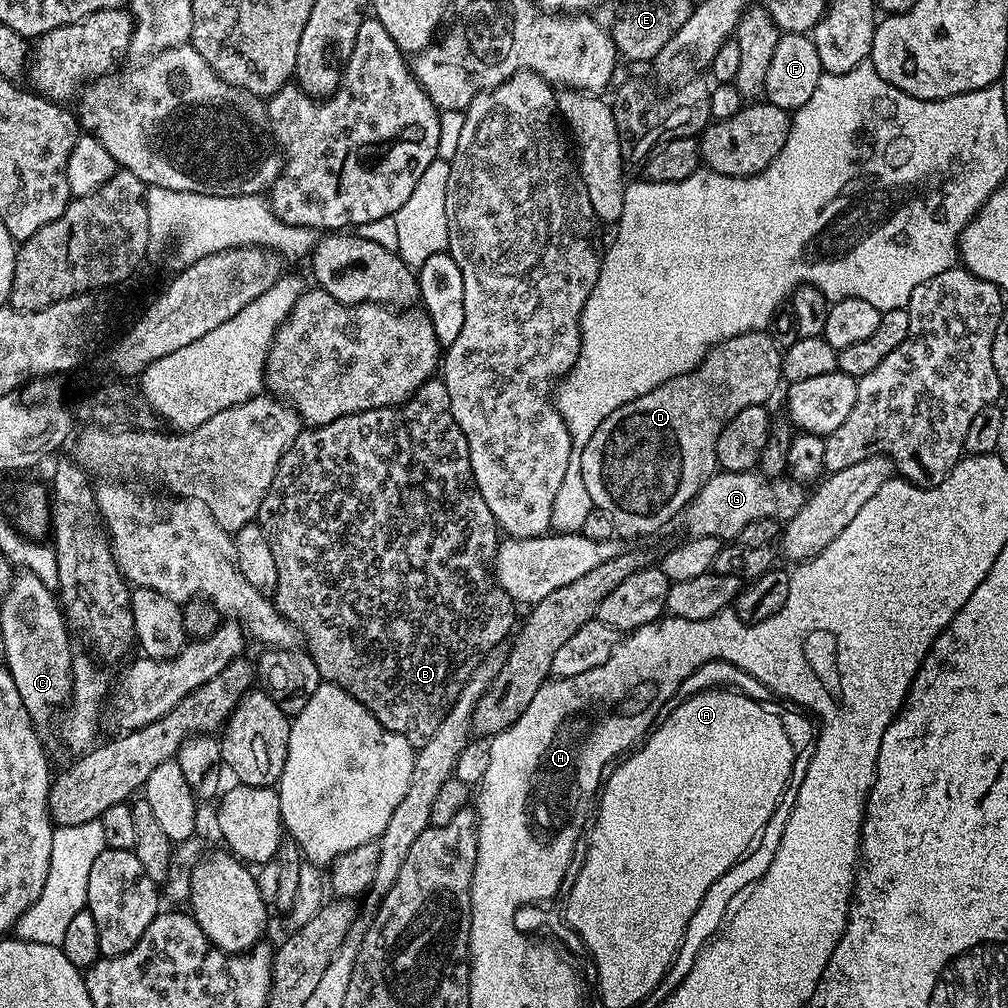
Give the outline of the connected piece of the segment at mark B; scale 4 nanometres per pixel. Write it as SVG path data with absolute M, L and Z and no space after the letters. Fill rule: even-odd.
M443 379L427 380L405 404L398 404L394 408L375 408L358 414L346 414L329 424L308 426L301 430L294 438L293 444L282 454L281 461L278 462L277 472L274 474L270 488L266 490L265 498L261 502L258 523L260 529L266 534L266 542L270 542L270 554L274 554L274 566L278 566L278 582L274 591L275 606L281 615L300 631L303 643L305 645L308 643L306 651L311 656L314 666L318 666L321 681L336 684L342 690L346 690L346 694L358 698L358 702L362 702L362 706L366 706L366 710L370 710L370 714L374 714L374 718L378 718L378 722L382 722L382 726L386 726L386 730L390 730L394 734L402 734L407 740L423 742L431 738L434 730L438 730L438 726L442 726L442 718L446 718L446 714L451 710L452 703L458 698L462 686L471 678L472 671L484 661L486 656L493 655L497 651L496 647L504 639L505 643L513 635L514 625L517 623L517 605L508 597L506 590L502 590L502 586L496 583L496 577L490 567L496 559L496 549L498 547L496 519L494 514L490 514L490 506L486 506L486 498L482 498L482 494L476 485L476 479L472 473L470 458L468 457L466 438L462 434L458 422L454 422L454 414L450 410L450 394L446 390Z

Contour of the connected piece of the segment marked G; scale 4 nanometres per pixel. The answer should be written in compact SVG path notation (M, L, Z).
M720 470L704 483L702 490L698 490L698 494L684 508L682 521L684 520L684 528L688 531L685 533L689 537L709 536L710 538L718 538L721 542L732 542L739 537L740 531L744 527L750 526L750 522L758 522L758 518L787 522L790 517L798 514L805 499L805 485L798 484L795 480L761 476L759 471L756 470L751 472L725 472Z

